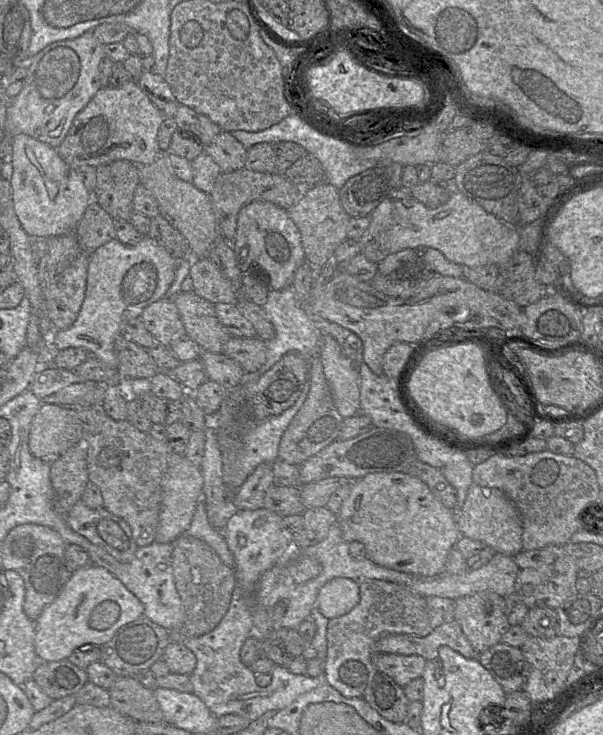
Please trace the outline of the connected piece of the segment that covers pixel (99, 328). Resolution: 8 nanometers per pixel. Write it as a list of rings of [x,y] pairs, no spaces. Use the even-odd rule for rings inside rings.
[[[144,236],[134,246],[124,245],[118,239],[113,239],[100,246],[89,257],[85,298],[79,315],[71,327],[56,331],[50,337],[51,349],[59,351],[71,347],[84,348],[90,356],[95,356],[111,369],[117,369],[115,341],[119,336],[124,335],[128,322],[140,317],[145,307],[166,296],[175,278],[177,265],[178,261],[149,236]]]

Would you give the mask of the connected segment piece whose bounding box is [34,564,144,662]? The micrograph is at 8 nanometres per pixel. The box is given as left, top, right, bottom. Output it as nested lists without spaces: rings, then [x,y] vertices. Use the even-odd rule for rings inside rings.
[[[95,564],[80,568],[35,620],[36,655],[46,662],[68,659],[85,644],[104,645],[121,627],[141,616],[143,604],[108,570]]]

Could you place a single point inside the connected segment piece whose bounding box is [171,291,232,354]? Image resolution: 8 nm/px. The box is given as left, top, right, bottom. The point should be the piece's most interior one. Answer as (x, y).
(198, 315)

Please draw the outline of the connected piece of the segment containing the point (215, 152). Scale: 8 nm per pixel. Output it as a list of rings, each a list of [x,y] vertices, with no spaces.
[[[221,131],[204,147],[204,152],[211,156],[222,172],[245,167],[247,149],[227,131]]]

